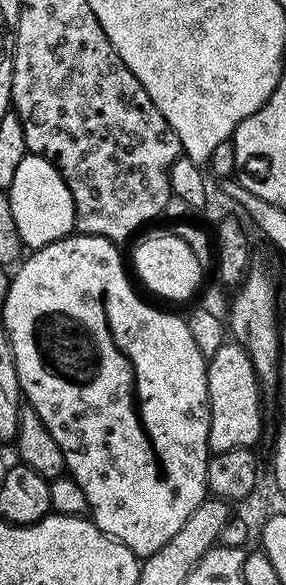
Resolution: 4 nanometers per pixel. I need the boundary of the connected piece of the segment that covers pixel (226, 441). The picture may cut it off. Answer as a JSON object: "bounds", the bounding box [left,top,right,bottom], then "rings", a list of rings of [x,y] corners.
{"bounds":[207,341,263,452],"rings":[[[234,341],[224,343],[217,353],[213,353],[207,360],[207,402],[211,405],[211,424],[209,425],[208,448],[212,452],[254,448],[255,442],[263,435],[263,403],[259,400],[261,384],[257,373],[253,369],[253,361],[249,361],[249,353]]]}

